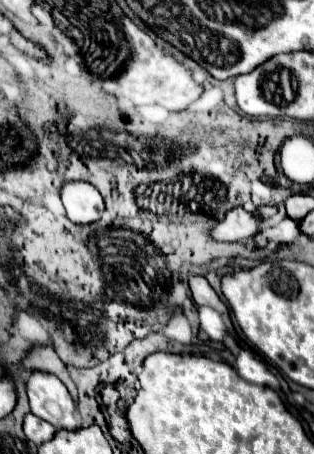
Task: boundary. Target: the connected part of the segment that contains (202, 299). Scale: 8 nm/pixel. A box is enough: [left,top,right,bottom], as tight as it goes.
[190,276,228,314]

